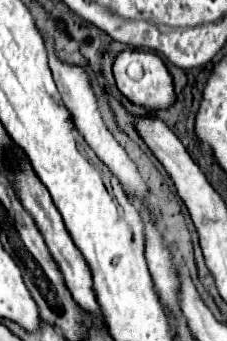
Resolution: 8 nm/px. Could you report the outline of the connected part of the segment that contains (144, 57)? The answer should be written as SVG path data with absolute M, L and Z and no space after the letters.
M141 49L121 51L113 63L113 75L115 75L119 91L129 101L139 107L145 107L151 113L161 111L161 109L171 109L177 103L173 77L169 75L163 59L151 51L141 51Z

